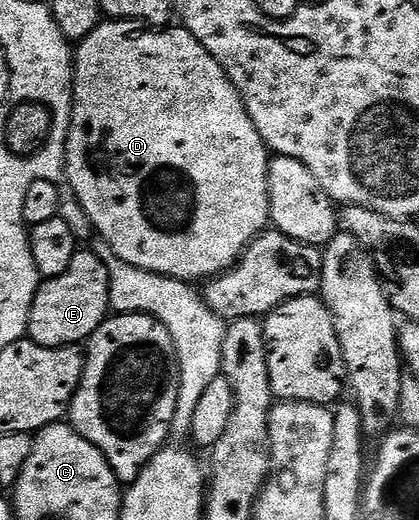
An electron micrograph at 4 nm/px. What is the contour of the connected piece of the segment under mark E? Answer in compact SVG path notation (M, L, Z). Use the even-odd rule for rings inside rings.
M90 249L76 250L69 269L61 277L43 279L35 295L27 335L37 345L69 347L82 344L108 318L110 279L105 265Z

